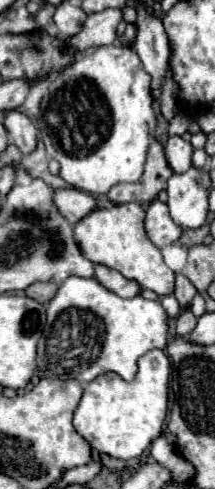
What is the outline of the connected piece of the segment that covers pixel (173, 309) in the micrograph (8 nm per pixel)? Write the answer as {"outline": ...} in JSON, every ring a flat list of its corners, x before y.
{"outline":[[166,294,166,296,162,296,160,304,164,306,168,318,176,318,176,316,180,314,180,304,178,304,178,300,176,300,174,294]]}

